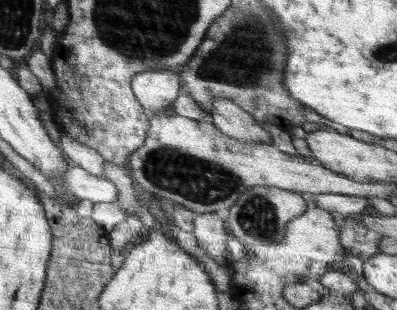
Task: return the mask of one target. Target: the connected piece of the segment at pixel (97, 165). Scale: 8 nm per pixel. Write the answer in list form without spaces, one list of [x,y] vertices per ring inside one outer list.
[[[62,131],[58,146],[62,148],[63,157],[71,163],[89,171],[93,176],[104,176],[106,160],[95,149],[73,140]]]

